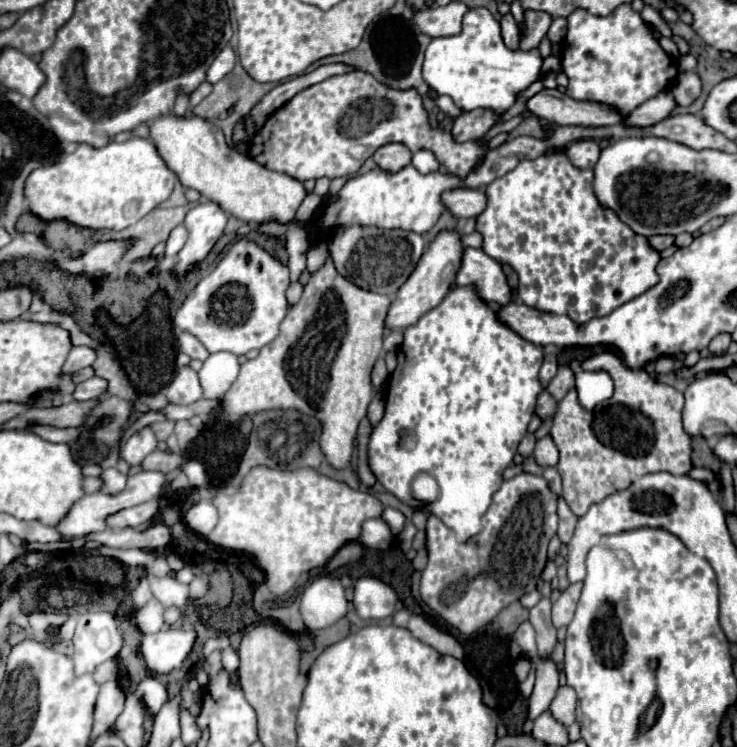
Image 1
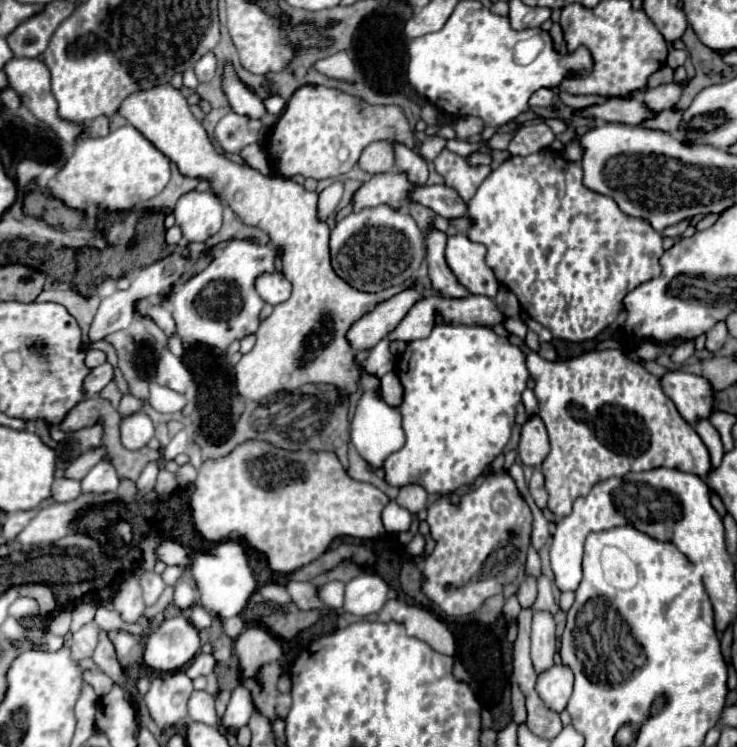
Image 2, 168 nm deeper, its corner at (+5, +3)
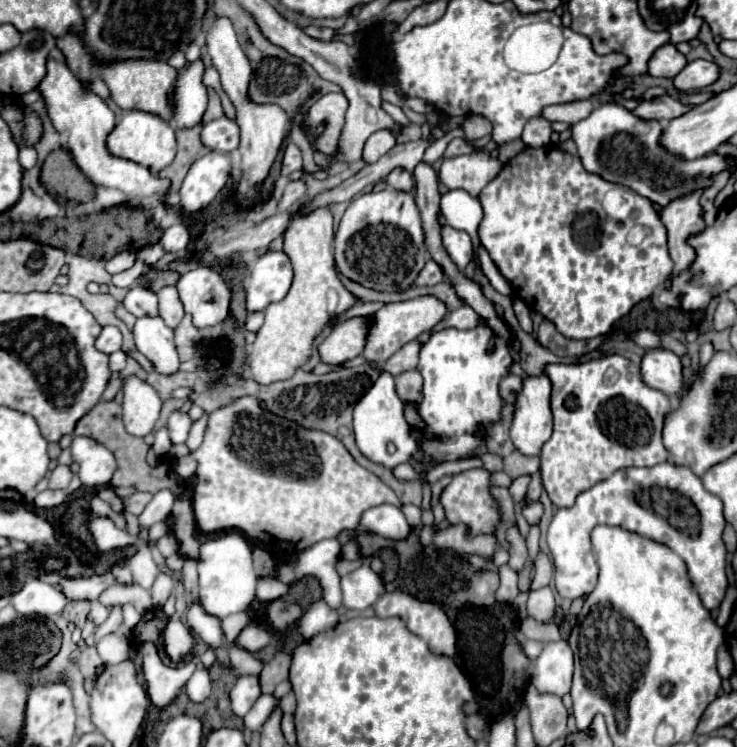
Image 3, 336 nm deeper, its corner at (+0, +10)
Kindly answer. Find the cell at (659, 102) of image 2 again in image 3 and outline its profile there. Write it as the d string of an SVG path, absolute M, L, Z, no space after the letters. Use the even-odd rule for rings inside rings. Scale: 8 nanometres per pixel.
M696 59L688 63L676 77L674 77L674 87L680 91L698 91L702 87L712 85L718 81L720 67L714 61L706 59Z

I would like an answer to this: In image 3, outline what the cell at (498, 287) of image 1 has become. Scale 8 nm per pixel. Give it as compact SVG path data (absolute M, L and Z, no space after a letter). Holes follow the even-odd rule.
M442 225L440 227L440 237L442 237L442 245L448 253L448 257L456 263L458 269L464 269L470 259L472 259L472 239L466 231L458 231L450 225Z

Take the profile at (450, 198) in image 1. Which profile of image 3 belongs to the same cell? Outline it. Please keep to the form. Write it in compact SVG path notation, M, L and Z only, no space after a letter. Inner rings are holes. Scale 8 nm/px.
M392 169L392 173L386 177L386 183L400 191L412 191L412 175L406 169Z

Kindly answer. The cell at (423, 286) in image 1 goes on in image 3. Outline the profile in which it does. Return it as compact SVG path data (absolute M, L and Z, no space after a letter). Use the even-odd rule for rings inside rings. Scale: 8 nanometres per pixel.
M366 317L348 319L332 329L332 333L318 345L318 355L322 363L342 365L364 351L368 335Z

